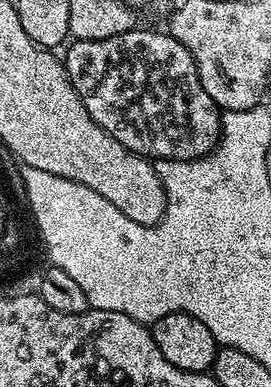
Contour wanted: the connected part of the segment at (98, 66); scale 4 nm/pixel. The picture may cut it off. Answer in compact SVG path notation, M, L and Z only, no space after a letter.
M134 28L119 36L107 36L107 40L73 40L68 43L68 46L69 51L63 54L65 71L75 88L75 92L79 92L79 100L83 100L83 108L87 108L91 120L95 120L95 124L99 124L99 128L103 128L103 132L115 136L115 140L119 140L119 144L123 144L123 148L127 148L136 154L142 154L144 158L150 160L162 158L191 160L210 154L217 147L217 142L221 138L222 111L211 100L211 96L207 96L207 88L203 88L203 84L199 80L199 72L191 52L187 52L187 48L183 48L183 44L179 44L179 40L172 38L164 29L140 30L140 28Z

